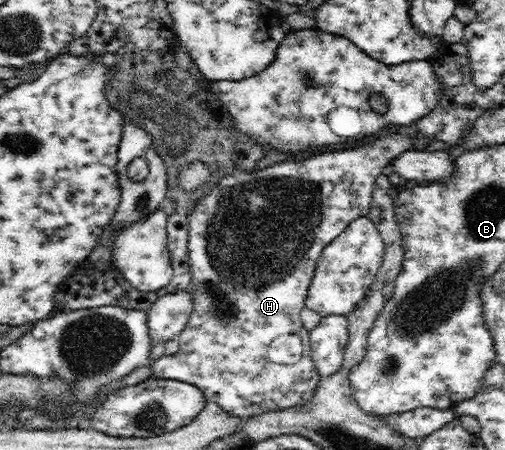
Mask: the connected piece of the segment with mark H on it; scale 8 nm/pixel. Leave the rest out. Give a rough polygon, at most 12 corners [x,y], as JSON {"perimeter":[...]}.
{"perimeter":[[412,148],[224,176],[193,202],[193,309],[152,376],[240,419],[310,403],[323,248]]}

